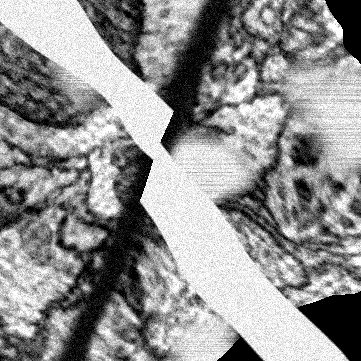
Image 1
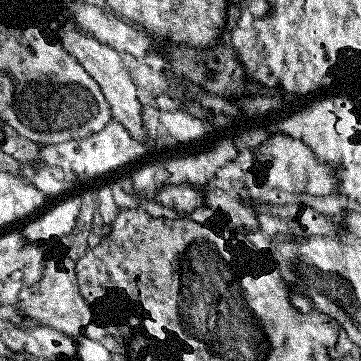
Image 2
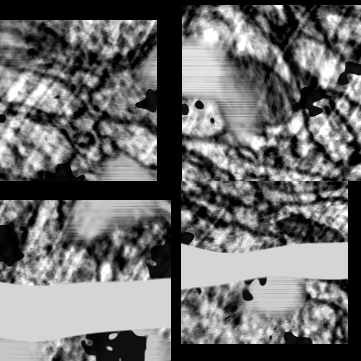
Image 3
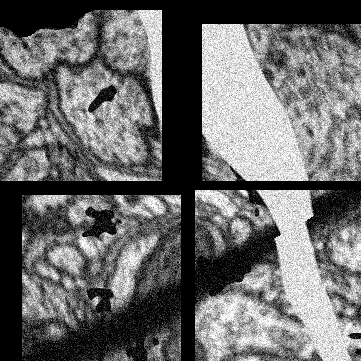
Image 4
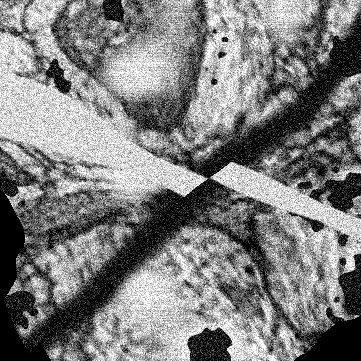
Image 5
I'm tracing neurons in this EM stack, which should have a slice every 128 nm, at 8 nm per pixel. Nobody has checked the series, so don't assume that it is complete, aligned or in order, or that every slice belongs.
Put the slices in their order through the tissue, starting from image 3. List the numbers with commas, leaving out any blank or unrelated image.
3, 2, 5, 1, 4

